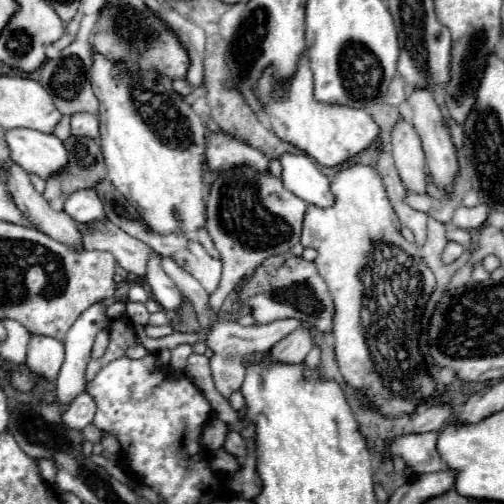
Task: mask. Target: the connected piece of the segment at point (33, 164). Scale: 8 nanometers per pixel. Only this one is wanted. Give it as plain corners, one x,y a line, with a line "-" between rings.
13,129
7,131
5,137
13,161
27,173
35,173
47,181
69,167
69,153
55,135
33,129

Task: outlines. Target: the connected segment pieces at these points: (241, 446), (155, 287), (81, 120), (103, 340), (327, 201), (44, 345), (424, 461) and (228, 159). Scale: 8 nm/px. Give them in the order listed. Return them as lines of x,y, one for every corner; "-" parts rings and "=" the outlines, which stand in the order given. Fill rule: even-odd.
233,429
229,431
223,447
225,447
227,453
231,453
231,455
235,455
235,457
245,457
245,453
247,453
245,443
243,443
243,437
241,437
237,431
233,431
=
159,257
149,259
147,265
147,273
145,273
145,281
151,287
153,299
165,309
165,311
179,311
181,305
185,303
185,297
181,295
181,291
177,289
177,285
167,277
167,273
163,273
161,265
159,265
=
77,113
75,117
71,117
71,133
75,137
99,141
99,119
91,113
=
99,331
97,337
95,337
95,345
93,345
91,357
99,359
107,351
107,347
109,347
109,331
=
285,153
281,159
281,165
283,165
283,185
287,191
295,193
299,199
303,199
305,203
309,205
315,205
315,207
321,207
321,209
327,209
327,207
333,207
335,205
335,195
333,191
329,189
331,187
332,176
339,171
339,169
332,168
332,175
329,175
327,171
324,171
311,157
307,157
305,153
299,153
299,155
291,155
291,153
=
31,337
27,349
27,367
33,375
55,381
63,365
63,343
53,337
=
439,431
401,435
389,441
389,453
403,457
407,467
411,467
417,475
443,471
447,465
443,465
443,459
437,453
437,437
=
223,131
209,135
205,157
207,157
207,169
213,173
221,173
243,165
251,167
257,173
269,173
269,159
263,153
251,149
249,145
243,145
241,141

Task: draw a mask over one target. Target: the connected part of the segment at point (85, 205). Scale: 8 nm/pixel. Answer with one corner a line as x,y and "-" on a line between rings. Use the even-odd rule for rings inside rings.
83,189
79,193
71,193
65,201
65,213
81,223
97,223
105,221
105,209
99,195
93,189

